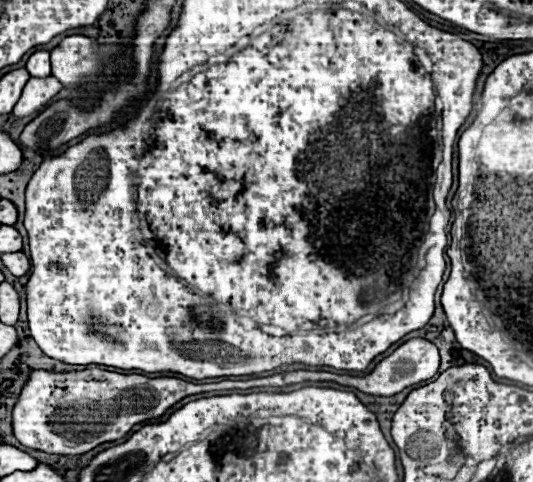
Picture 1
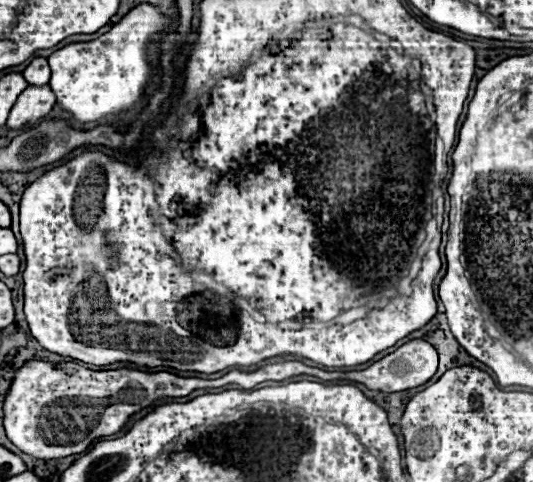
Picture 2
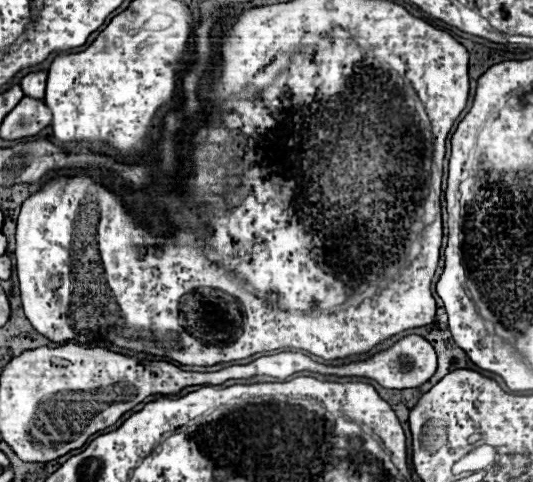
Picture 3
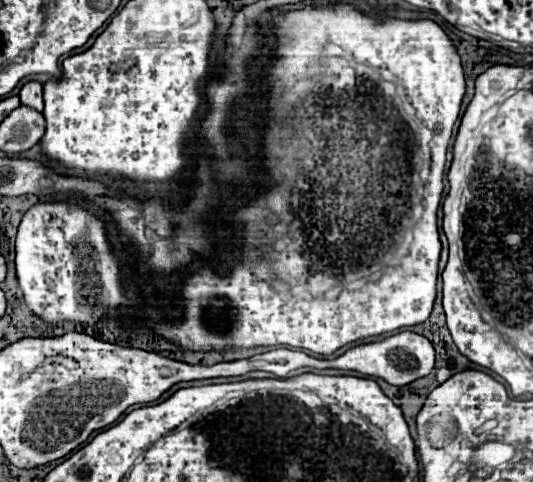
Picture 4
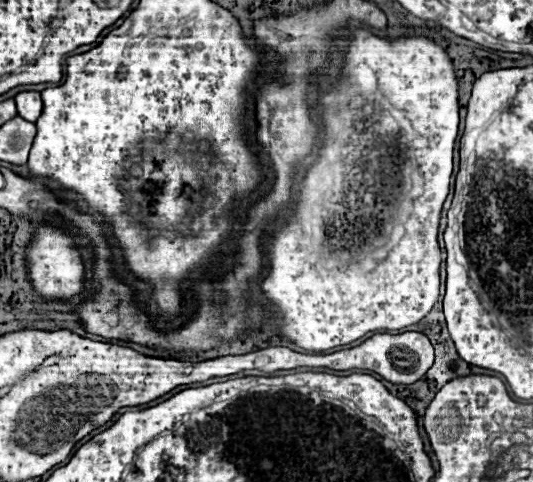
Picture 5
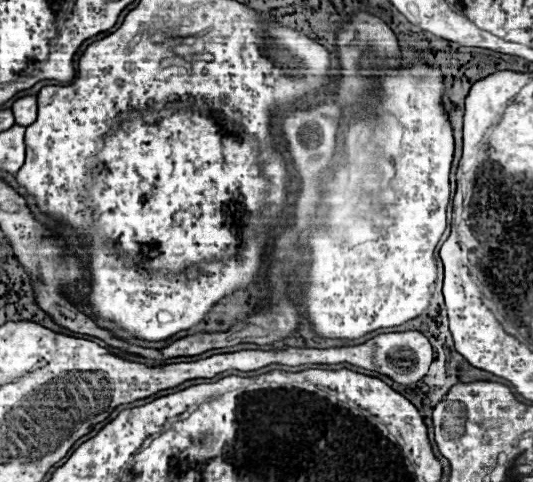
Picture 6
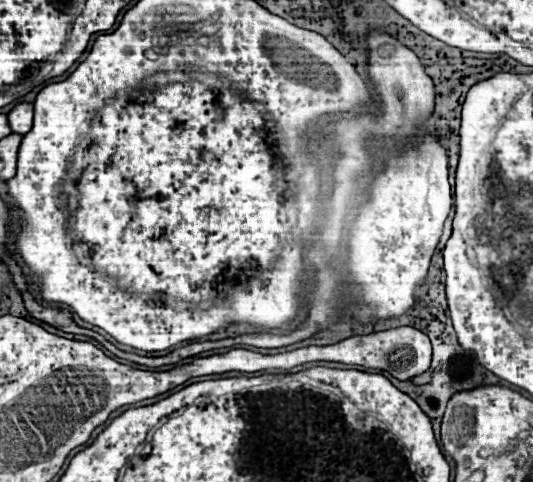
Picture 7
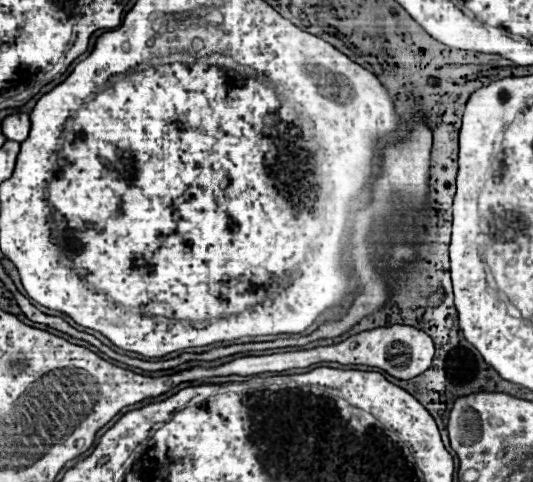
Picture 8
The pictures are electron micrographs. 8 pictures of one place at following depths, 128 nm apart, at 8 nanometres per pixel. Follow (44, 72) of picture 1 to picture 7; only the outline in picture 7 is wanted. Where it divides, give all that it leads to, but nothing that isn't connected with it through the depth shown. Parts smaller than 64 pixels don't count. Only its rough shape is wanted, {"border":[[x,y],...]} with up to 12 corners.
{"border":[[16,104],[8,114],[12,132],[26,134],[32,128],[34,106]]}

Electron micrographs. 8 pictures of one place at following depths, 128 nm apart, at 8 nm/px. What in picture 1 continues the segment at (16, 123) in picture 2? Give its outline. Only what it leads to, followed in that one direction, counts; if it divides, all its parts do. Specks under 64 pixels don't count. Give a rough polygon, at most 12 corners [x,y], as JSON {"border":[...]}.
{"border":[[54,76],[30,78],[12,114],[36,114],[62,84]]}

